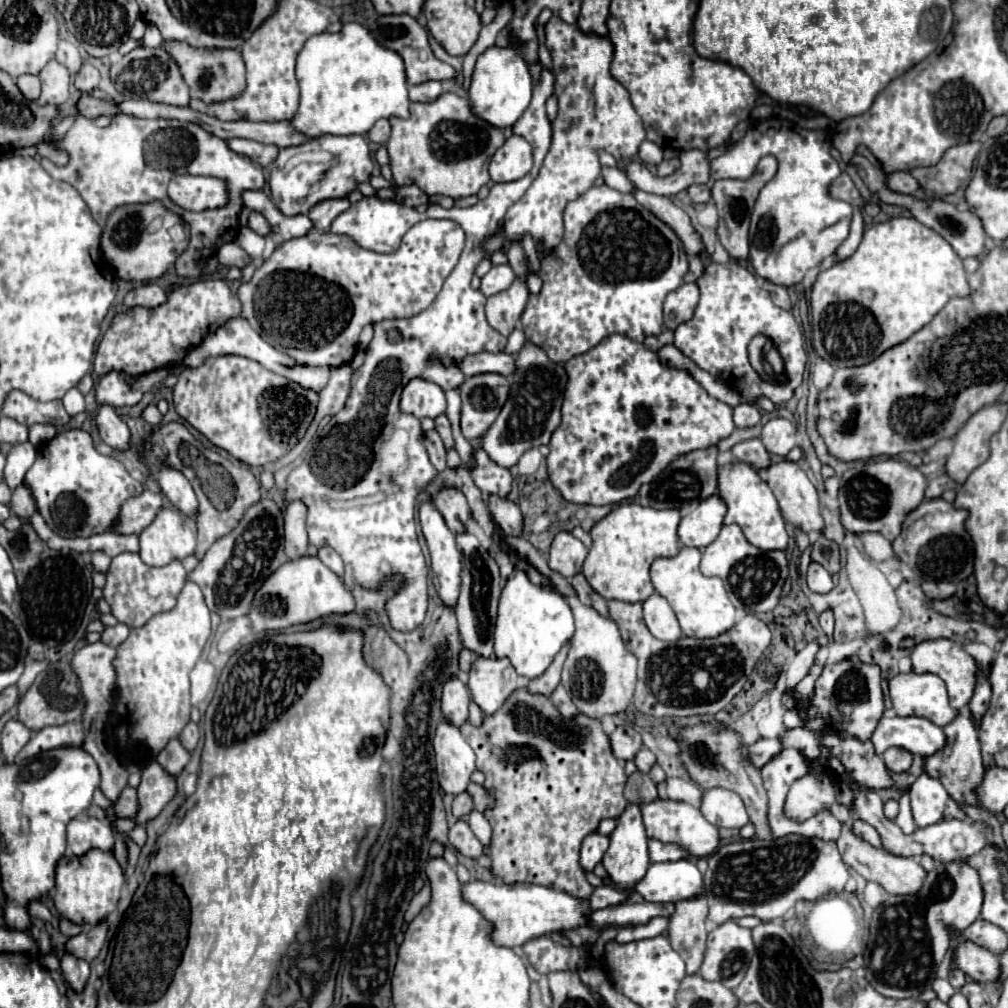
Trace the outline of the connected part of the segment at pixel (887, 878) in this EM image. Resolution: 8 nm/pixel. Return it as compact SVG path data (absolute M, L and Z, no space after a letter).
M845 823L841 837L837 839L837 847L839 853L843 857L843 861L853 867L859 875L863 875L867 881L877 881L879 885L885 887L887 893L891 895L915 895L921 891L921 885L925 881L925 869L919 865L917 859L905 859L905 857L895 857L885 849L877 849L873 845L869 845L867 841L859 839L853 835L851 827Z

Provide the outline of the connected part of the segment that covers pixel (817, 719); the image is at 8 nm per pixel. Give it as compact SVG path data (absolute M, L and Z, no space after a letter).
M843 659L833 665L825 665L823 673L815 681L815 693L807 701L807 719L801 723L807 731L817 737L833 729L839 737L865 741L873 735L877 721L885 711L883 693L881 693L881 671L877 665L863 665L855 659Z

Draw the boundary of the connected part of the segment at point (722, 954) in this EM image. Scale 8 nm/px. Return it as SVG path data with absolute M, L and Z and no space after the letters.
M727 919L725 923L717 925L709 933L709 937L707 937L707 953L705 953L703 965L699 969L699 975L703 979L719 981L719 983L725 983L725 987L729 987L729 989L735 989L743 981L745 971L747 971L753 955L755 955L755 943L753 943L753 937L751 937L751 929L739 927L735 919Z

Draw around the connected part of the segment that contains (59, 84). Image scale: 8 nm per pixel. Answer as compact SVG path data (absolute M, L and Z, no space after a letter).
M51 59L39 73L41 79L41 97L37 99L37 103L41 105L61 105L67 101L69 97L69 83L71 83L71 75L67 71L67 67L63 67L61 63L57 63L55 59Z

